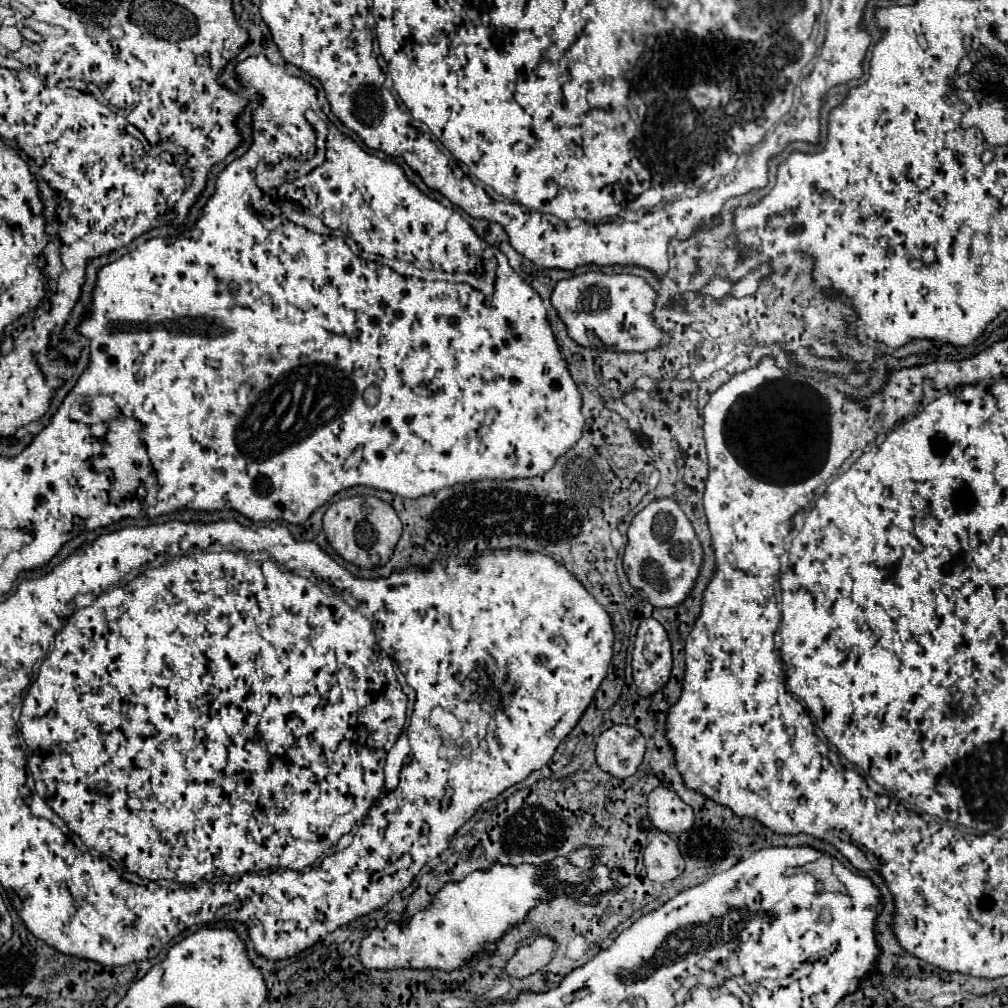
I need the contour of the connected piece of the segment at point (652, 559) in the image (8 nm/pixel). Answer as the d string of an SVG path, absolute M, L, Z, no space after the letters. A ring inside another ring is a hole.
M658 498L650 502L646 508L642 508L630 522L622 566L632 588L652 606L666 608L680 604L694 586L700 564L702 564L700 542L694 534L690 520L680 510L676 500Z

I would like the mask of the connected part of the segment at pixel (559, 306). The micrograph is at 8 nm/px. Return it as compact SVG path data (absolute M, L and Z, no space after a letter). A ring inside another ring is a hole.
M586 272L560 280L552 292L552 306L566 324L568 336L586 348L612 348L620 352L644 352L656 348L662 330L654 326L654 290L644 278L630 274L606 276L602 272Z

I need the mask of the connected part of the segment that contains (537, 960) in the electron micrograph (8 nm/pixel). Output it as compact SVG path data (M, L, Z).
M546 934L530 938L528 944L518 946L516 954L506 962L506 972L516 978L524 978L538 972L542 966L546 966L552 960L554 944L556 944L554 938Z

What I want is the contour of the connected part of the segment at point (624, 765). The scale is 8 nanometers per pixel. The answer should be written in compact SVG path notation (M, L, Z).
M614 724L602 732L596 744L598 766L614 778L632 776L644 756L644 736L634 726Z

